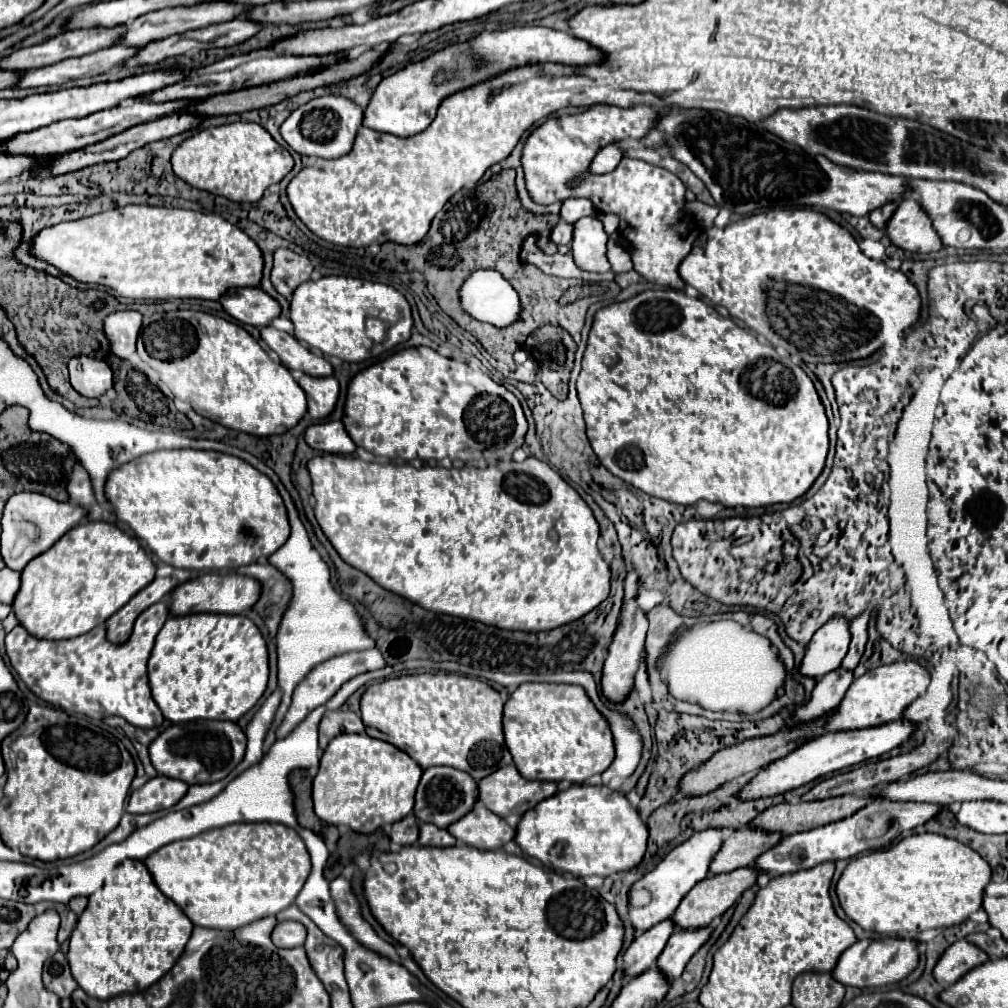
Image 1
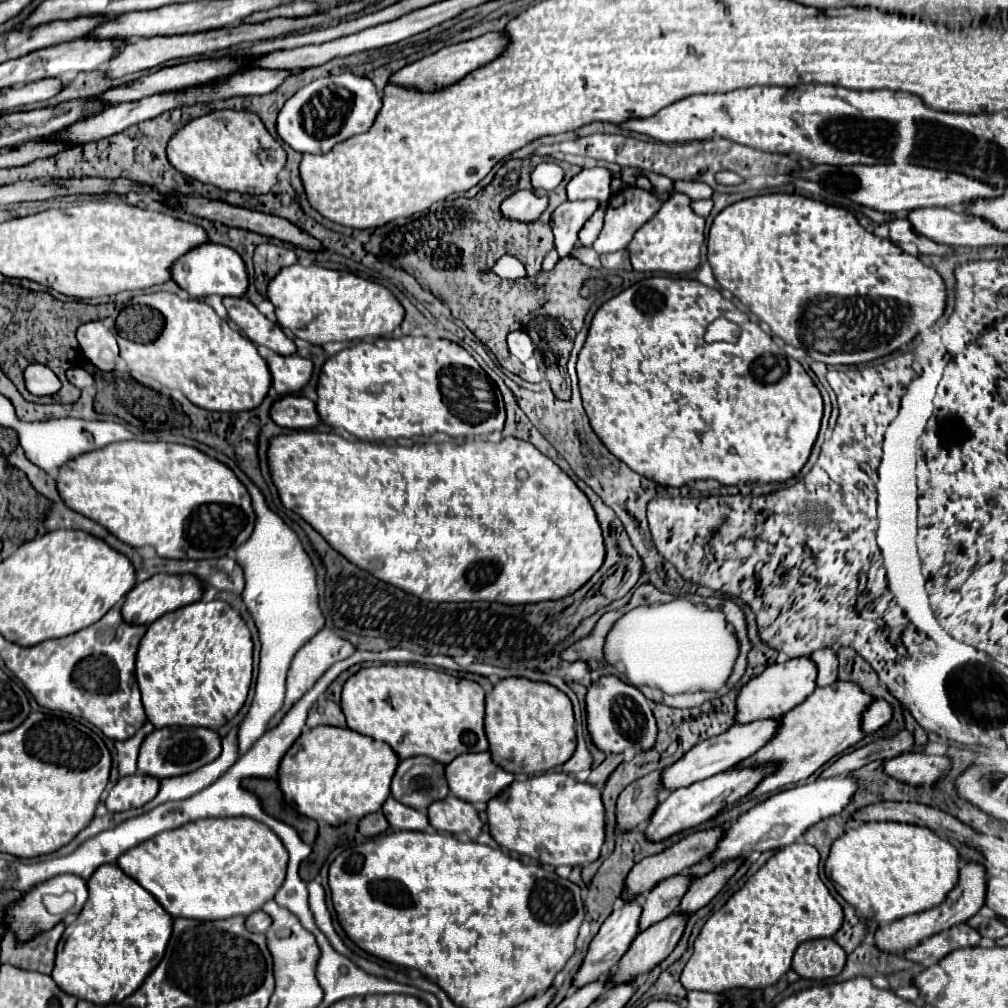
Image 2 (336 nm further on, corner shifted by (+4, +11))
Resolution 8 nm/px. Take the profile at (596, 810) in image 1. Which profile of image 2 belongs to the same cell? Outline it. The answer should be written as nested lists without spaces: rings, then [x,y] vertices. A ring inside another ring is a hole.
[[[546,772],[540,776],[526,778],[522,782],[514,780],[510,786],[500,790],[488,800],[488,828],[490,836],[506,850],[524,854],[540,864],[550,866],[586,866],[600,856],[604,844],[604,806],[598,788],[586,782],[578,782],[564,772]]]

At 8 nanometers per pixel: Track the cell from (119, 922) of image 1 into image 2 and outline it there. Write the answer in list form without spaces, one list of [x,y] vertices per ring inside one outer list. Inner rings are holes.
[[[118,864],[100,866],[88,880],[88,894],[82,912],[66,926],[58,942],[52,978],[60,990],[78,1000],[98,1006],[120,1004],[162,960],[172,934],[172,918]]]

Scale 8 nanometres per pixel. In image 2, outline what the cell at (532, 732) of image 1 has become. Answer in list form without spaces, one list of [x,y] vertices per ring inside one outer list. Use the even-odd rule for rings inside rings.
[[[504,678],[486,694],[484,730],[492,760],[509,772],[536,774],[564,764],[576,746],[572,702],[546,682]]]

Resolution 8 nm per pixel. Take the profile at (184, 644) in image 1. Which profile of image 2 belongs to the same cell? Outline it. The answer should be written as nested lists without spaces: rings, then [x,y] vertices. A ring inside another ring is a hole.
[[[198,600],[152,622],[136,656],[142,704],[154,728],[222,728],[244,706],[252,682],[252,640],[242,616],[226,602]]]

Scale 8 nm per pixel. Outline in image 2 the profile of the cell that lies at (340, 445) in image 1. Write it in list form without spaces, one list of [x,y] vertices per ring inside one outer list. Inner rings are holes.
[[[282,396],[270,408],[270,418],[290,430],[310,430],[318,424],[320,416],[316,412],[316,404],[304,396]]]

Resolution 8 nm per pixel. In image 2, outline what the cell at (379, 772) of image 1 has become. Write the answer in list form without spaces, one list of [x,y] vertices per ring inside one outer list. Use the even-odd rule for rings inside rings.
[[[316,726],[308,732],[302,732],[298,740],[290,746],[290,750],[282,756],[278,766],[278,786],[282,790],[284,802],[300,812],[302,816],[308,816],[312,820],[324,820],[330,826],[340,826],[348,818],[362,818],[370,812],[376,812],[382,808],[382,802],[390,794],[390,782],[394,776],[394,766],[398,766],[398,758],[386,742],[378,742],[370,736],[358,734],[350,728],[336,728],[336,726]]]

